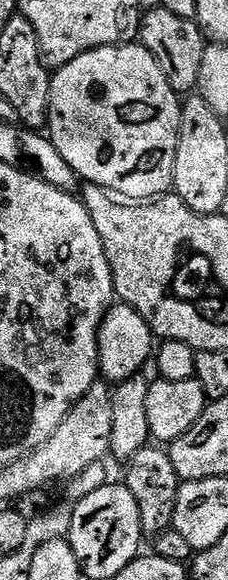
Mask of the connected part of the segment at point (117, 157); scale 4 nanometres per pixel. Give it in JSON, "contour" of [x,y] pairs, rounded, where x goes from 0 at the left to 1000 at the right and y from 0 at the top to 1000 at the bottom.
{"contour":[[[561,76],[425,78],[417,84],[382,84],[368,91],[285,105],[276,112],[259,114],[224,128],[202,222],[219,231],[228,252],[272,269],[272,274],[303,281],[307,288],[333,297],[338,307],[478,329],[531,326],[544,333],[596,333],[618,326],[623,331],[649,333],[662,326],[689,326],[689,334],[715,336],[741,331],[746,321],[763,312],[763,279],[772,276],[772,255],[781,253],[781,233],[789,231],[798,174],[794,169],[772,169],[785,167],[776,155],[759,153],[737,140],[737,131],[724,129],[719,119],[702,112],[702,103],[632,76]]]}

